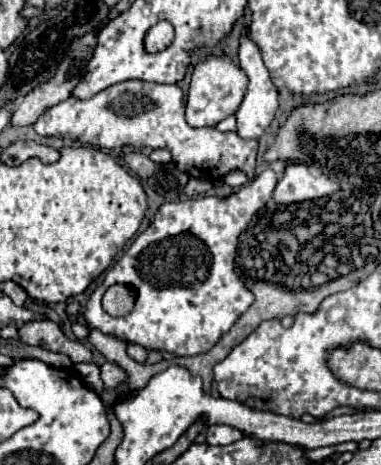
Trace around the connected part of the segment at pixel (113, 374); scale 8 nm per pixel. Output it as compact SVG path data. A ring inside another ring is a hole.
M105 362L105 364L101 366L101 378L103 378L103 382L105 382L107 388L115 388L115 386L119 386L121 382L127 380L127 372L125 372L121 366L113 364L113 362Z

